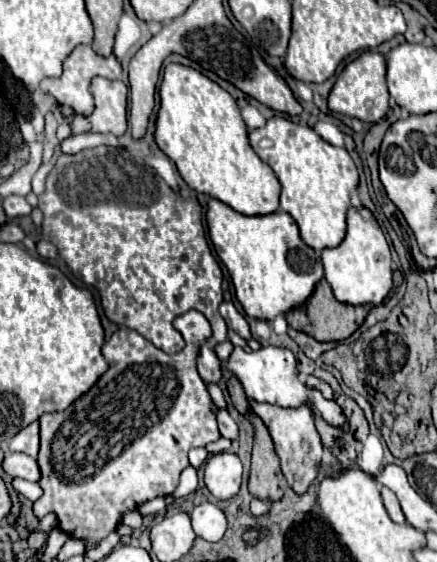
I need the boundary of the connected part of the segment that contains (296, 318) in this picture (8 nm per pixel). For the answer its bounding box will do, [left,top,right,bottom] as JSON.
[286,280,372,342]

